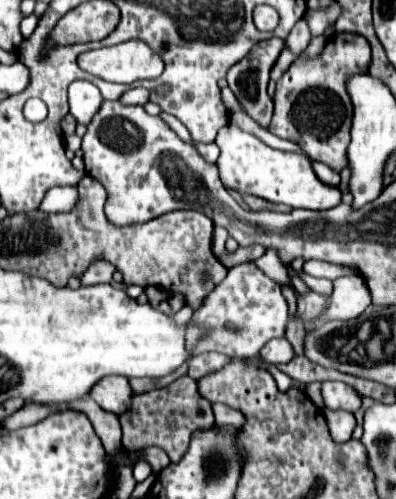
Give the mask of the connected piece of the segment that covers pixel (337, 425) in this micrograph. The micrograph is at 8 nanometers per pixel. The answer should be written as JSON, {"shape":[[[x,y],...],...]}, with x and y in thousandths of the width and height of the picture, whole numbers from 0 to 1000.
{"shape":[[[813,820],[813,828],[833,856],[833,872],[848,888],[874,888],[889,872],[889,860],[899,856],[899,840],[884,824],[823,824]]]}

